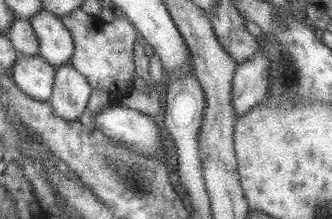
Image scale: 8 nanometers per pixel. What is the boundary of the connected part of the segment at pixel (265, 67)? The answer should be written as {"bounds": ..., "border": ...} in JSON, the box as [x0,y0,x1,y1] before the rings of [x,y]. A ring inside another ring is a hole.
{"bounds":[232,50,270,117],"border":[[[258,50],[251,61],[238,65],[232,85],[232,100],[237,117],[247,115],[255,106],[269,101],[270,59]]]}

